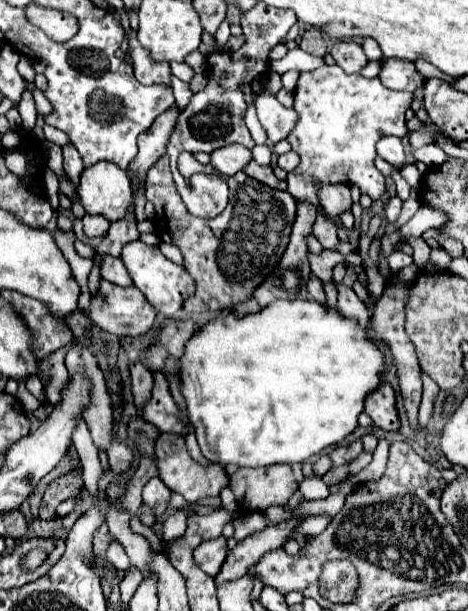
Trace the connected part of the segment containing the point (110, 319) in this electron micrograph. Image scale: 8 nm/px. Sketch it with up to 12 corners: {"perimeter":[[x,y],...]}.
{"perimeter":[[101,281],[91,323],[119,339],[147,333],[157,313],[133,285]]}

